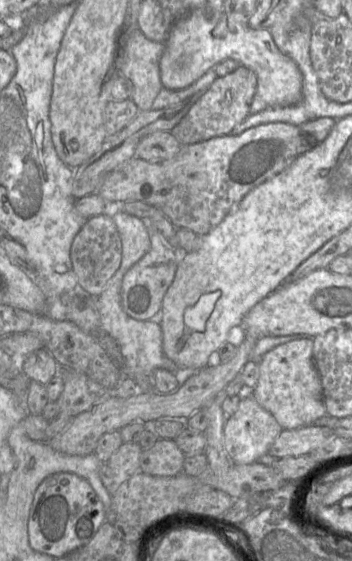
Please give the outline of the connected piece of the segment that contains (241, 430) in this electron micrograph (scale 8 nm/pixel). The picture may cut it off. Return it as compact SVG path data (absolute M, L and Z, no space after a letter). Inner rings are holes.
M252 396L241 399L236 412L225 421L224 446L233 464L245 465L256 462L268 452L282 427L274 416L262 408Z

